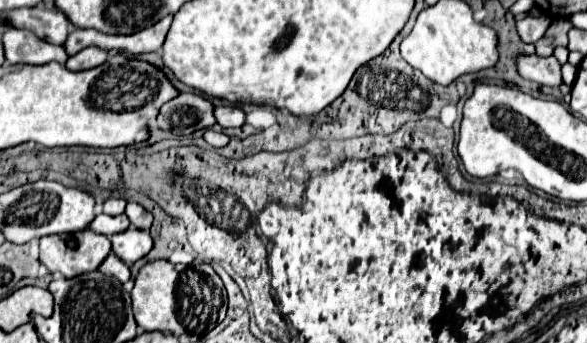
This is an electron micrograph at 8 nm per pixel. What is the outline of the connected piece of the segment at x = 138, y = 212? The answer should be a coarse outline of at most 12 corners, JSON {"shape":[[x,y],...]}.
{"shape":[[127,203],[129,221],[149,231],[153,215],[139,203]]}

